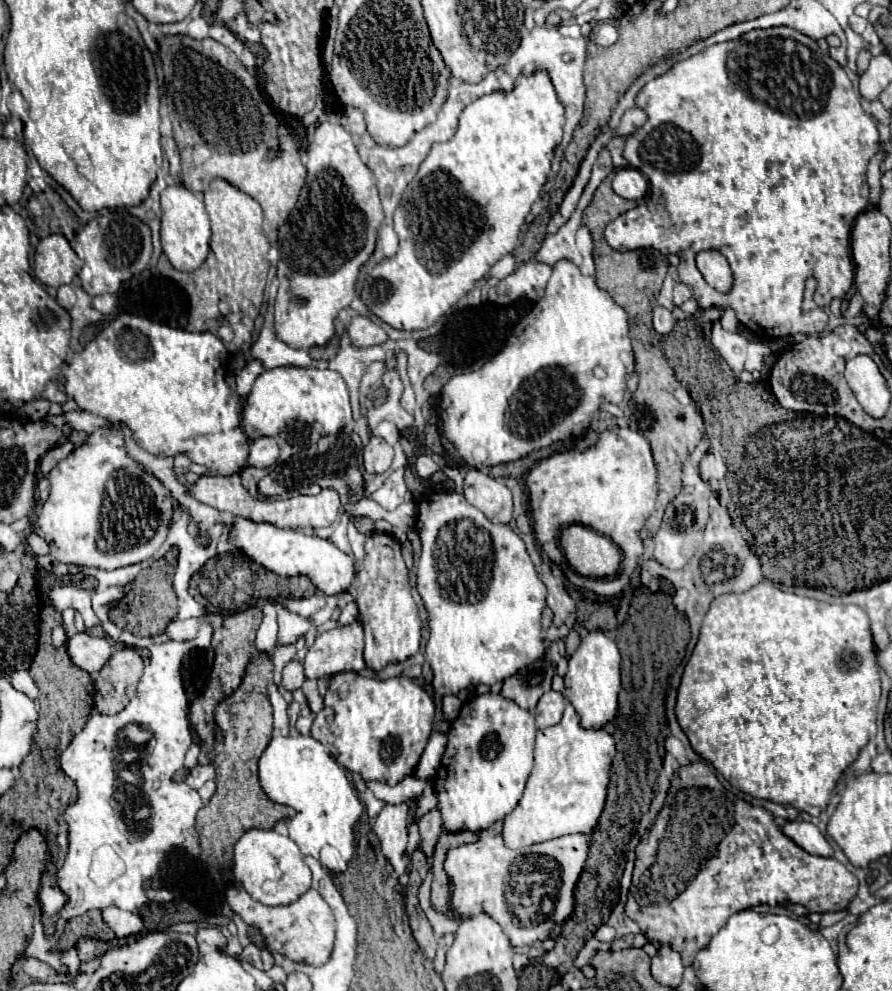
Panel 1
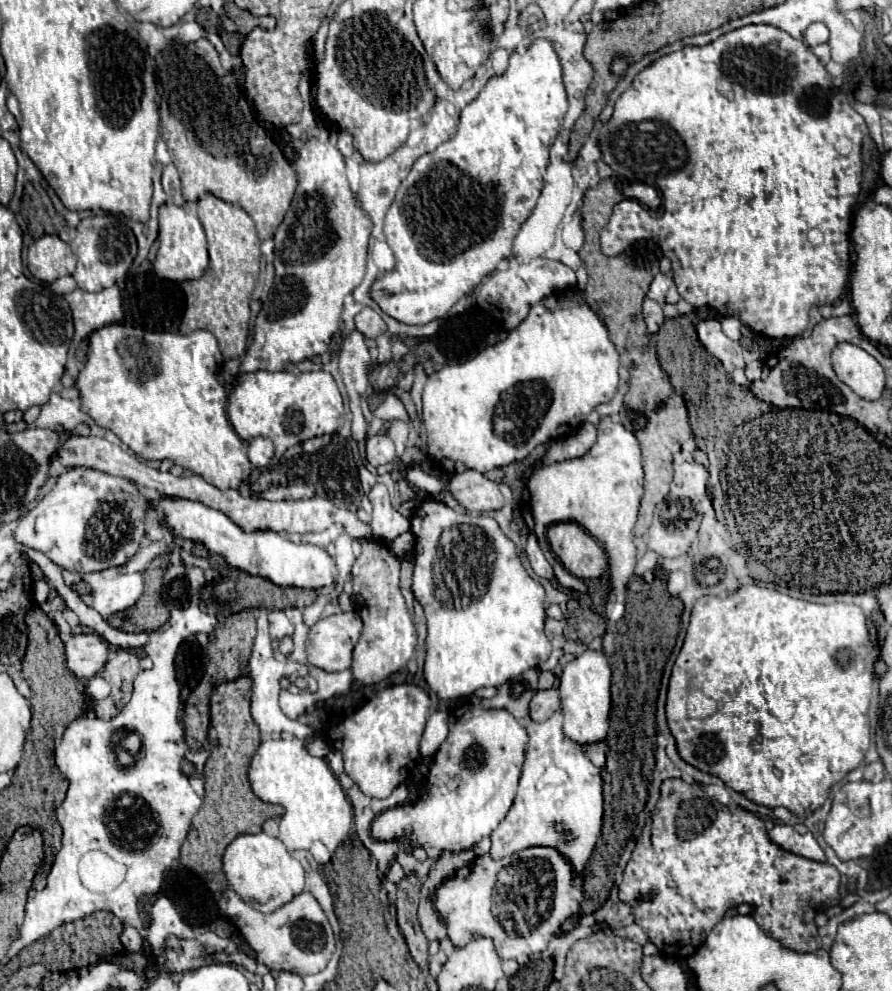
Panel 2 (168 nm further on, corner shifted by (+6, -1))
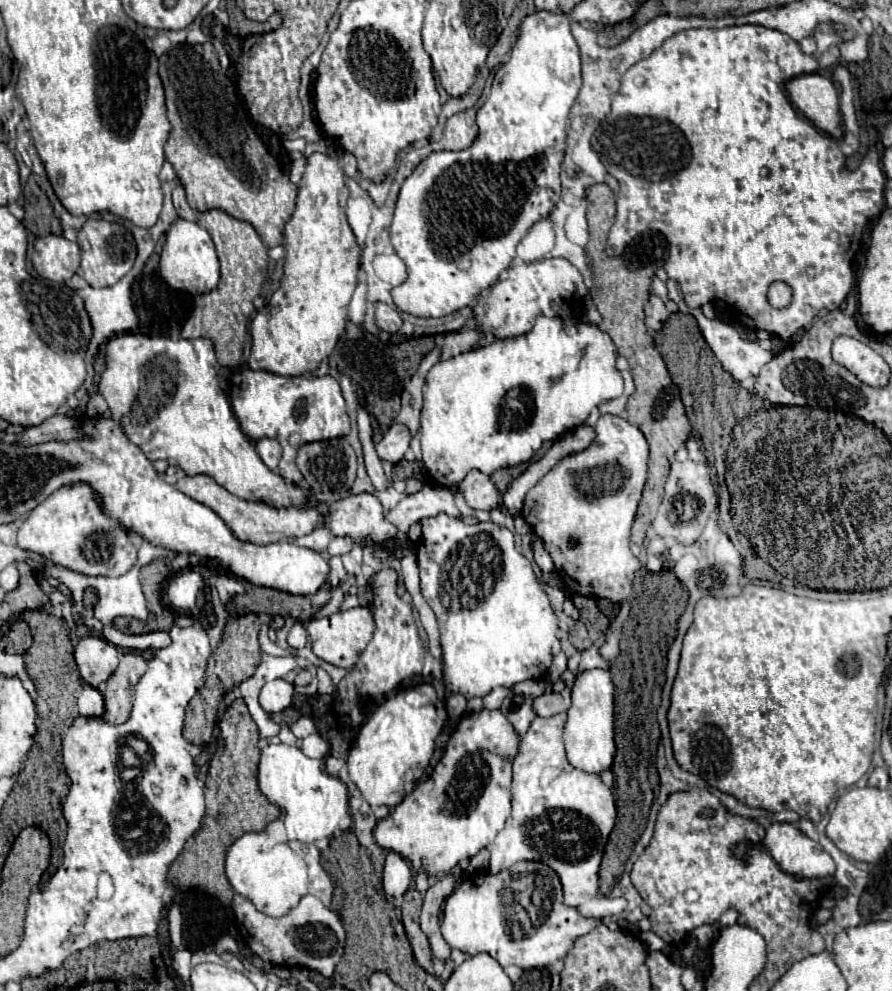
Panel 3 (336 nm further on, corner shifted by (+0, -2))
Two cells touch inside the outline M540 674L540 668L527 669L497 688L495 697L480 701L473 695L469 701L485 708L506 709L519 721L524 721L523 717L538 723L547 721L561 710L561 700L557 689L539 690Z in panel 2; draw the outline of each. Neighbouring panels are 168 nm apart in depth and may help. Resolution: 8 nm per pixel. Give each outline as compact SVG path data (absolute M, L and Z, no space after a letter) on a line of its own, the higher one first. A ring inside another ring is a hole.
M530 668L520 674L518 678L506 681L504 685L497 688L495 697L480 701L476 696L471 696L469 701L474 705L482 704L485 708L506 709L519 721L529 716L530 700L535 697L539 690L540 668Z
M557 689L538 690L530 700L528 719L541 723L561 710L561 700Z

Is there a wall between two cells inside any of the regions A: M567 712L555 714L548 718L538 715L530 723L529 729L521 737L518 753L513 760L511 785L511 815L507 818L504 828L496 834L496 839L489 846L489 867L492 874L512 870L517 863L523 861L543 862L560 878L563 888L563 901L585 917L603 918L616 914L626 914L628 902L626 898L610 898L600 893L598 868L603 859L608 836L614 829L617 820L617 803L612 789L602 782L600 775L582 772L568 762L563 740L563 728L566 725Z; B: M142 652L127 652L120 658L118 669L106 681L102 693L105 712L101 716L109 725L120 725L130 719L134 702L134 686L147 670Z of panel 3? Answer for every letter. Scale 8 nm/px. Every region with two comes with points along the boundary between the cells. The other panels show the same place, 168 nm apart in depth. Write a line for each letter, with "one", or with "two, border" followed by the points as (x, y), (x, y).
A: one
B: one

